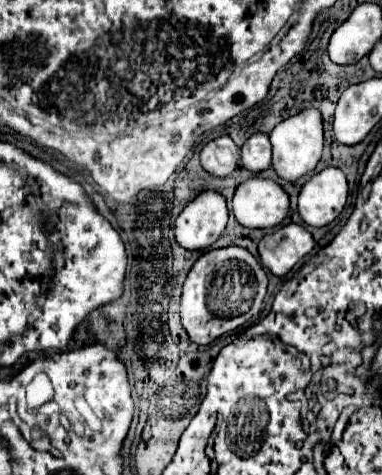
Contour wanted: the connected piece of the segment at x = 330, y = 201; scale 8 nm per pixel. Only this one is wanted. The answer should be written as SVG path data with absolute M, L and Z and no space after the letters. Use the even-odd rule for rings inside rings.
M325 167L299 191L299 215L307 225L331 223L347 201L347 179L339 167Z

